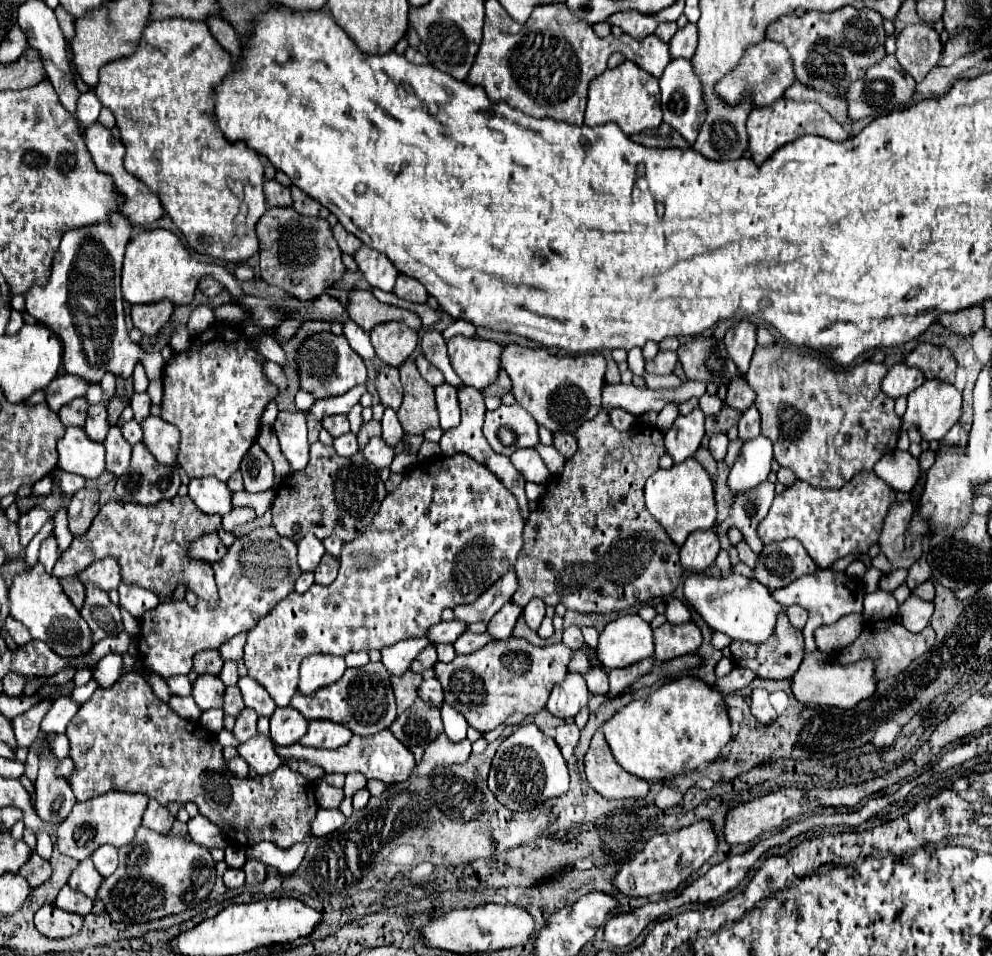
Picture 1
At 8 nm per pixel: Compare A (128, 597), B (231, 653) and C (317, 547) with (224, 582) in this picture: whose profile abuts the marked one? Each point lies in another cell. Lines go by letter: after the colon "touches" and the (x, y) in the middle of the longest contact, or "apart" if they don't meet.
A: touches (149, 610)
B: touches (231, 638)
C: touches (297, 559)

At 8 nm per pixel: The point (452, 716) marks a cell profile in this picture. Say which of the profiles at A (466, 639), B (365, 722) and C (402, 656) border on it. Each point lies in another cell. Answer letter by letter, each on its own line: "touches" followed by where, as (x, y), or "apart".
A: apart
B: apart
C: apart

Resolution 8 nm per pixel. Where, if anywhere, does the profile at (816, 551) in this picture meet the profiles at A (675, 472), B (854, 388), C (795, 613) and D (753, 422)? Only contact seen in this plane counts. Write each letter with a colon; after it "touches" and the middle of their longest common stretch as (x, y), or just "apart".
A: apart
B: touches (833, 488)
C: apart
D: apart

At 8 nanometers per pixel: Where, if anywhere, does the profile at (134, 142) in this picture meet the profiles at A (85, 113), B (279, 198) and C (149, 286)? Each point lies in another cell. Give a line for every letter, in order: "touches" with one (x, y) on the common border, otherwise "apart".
A: touches (97, 96)
B: touches (264, 194)
C: touches (187, 247)

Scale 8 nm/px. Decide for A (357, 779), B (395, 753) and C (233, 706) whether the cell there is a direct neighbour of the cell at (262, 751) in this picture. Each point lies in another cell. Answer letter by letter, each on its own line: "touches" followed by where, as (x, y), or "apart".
A: apart
B: touches (278, 755)
C: apart

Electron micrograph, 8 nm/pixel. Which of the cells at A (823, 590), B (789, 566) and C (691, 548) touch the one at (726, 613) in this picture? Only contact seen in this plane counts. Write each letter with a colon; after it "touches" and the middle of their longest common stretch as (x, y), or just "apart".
A: touches (776, 600)
B: touches (762, 583)
C: touches (695, 573)

